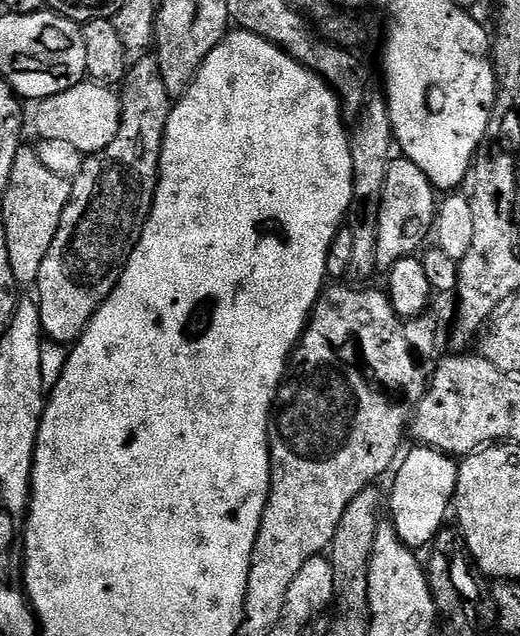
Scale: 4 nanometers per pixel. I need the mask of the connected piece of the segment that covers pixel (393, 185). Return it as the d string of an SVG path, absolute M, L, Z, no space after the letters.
M403 155L394 156L387 167L387 183L383 187L383 203L379 211L379 243L375 247L378 270L387 271L395 267L399 259L414 256L428 237L430 240L437 224L438 204L438 190L434 189L427 175L423 175L411 159Z

